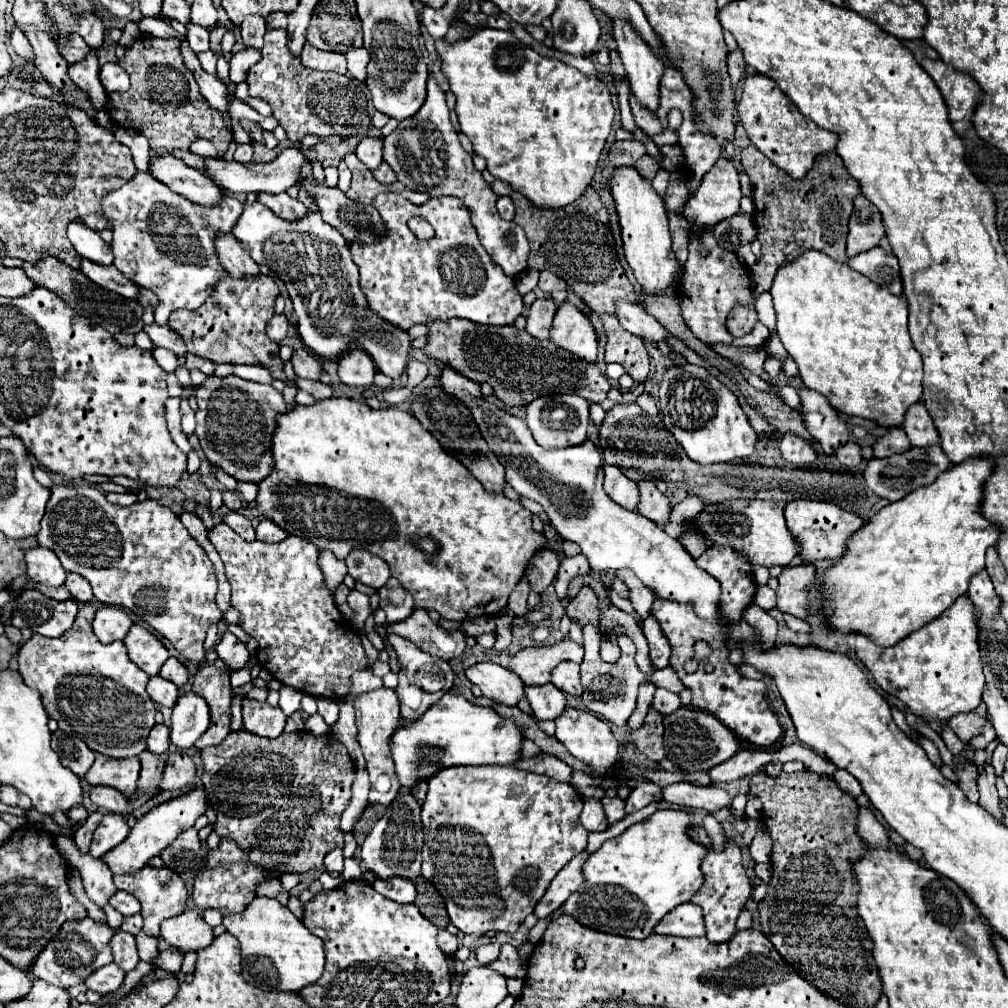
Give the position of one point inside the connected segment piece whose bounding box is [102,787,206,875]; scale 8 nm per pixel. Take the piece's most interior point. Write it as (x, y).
(148, 838)

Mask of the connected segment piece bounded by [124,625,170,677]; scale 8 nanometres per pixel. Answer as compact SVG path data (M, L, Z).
M140 625L130 627L130 631L128 631L126 639L124 639L124 645L128 647L130 659L140 669L144 669L150 677L158 675L160 667L170 657L168 649L148 629L144 629Z

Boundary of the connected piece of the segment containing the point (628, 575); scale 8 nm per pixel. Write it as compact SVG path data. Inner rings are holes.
M616 571L616 575L628 585L630 589L630 601L632 601L632 607L642 615L650 615L650 607L654 603L654 593L638 579L632 575L632 571Z

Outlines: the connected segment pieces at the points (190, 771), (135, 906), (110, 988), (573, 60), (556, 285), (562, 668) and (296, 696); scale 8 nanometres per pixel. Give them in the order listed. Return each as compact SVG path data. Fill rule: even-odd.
M170 751L160 787L168 791L184 789L184 787L192 787L194 779L196 779L196 765L192 757L182 751Z
M116 891L116 895L110 897L110 905L120 911L122 915L134 915L140 913L140 903L126 891Z
M110 963L106 967L100 967L98 971L94 971L94 975L90 975L84 985L88 991L96 991L100 995L108 995L108 993L114 993L124 981L124 975L122 975L122 969L118 969L118 965Z
M556 53L556 57L572 67L576 67L578 71L582 71L584 75L600 75L600 71L594 67L594 63L590 59L584 59L584 57L572 57L572 55L566 55L566 53Z
M542 271L540 273L540 283L538 287L544 291L544 293L552 293L552 291L560 291L560 289L566 289L566 281L562 281L560 277L556 277L554 273L550 271Z
M560 663L552 671L552 683L568 695L580 697L584 691L580 685L580 665L578 663Z
M282 685L282 689L280 689L280 707L282 707L282 711L286 713L287 717L300 709L300 699L302 699L302 693L298 693L298 689Z

